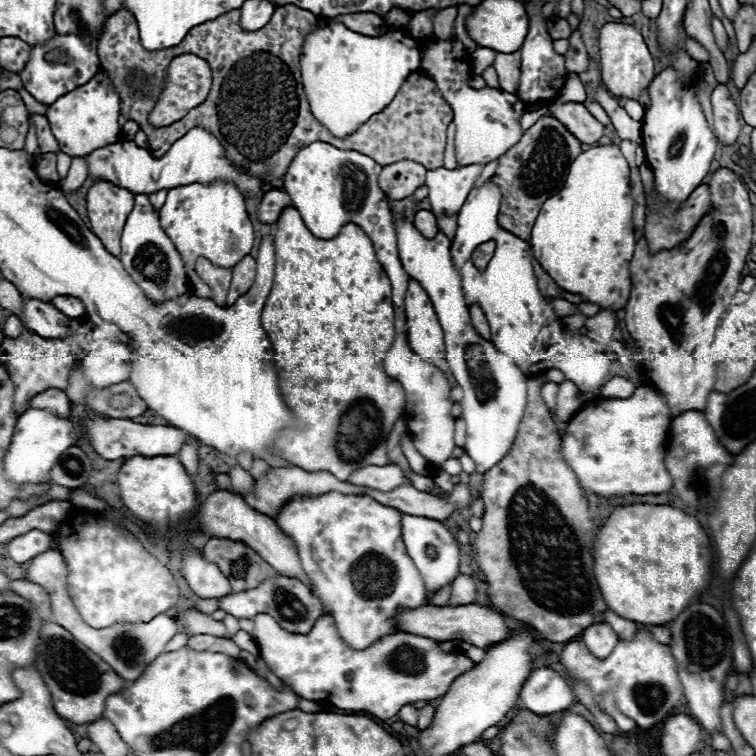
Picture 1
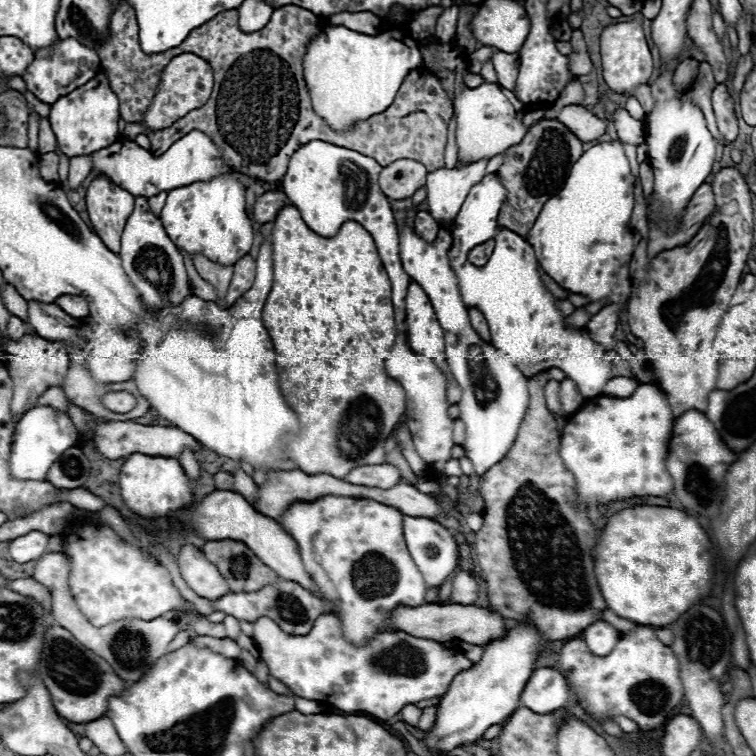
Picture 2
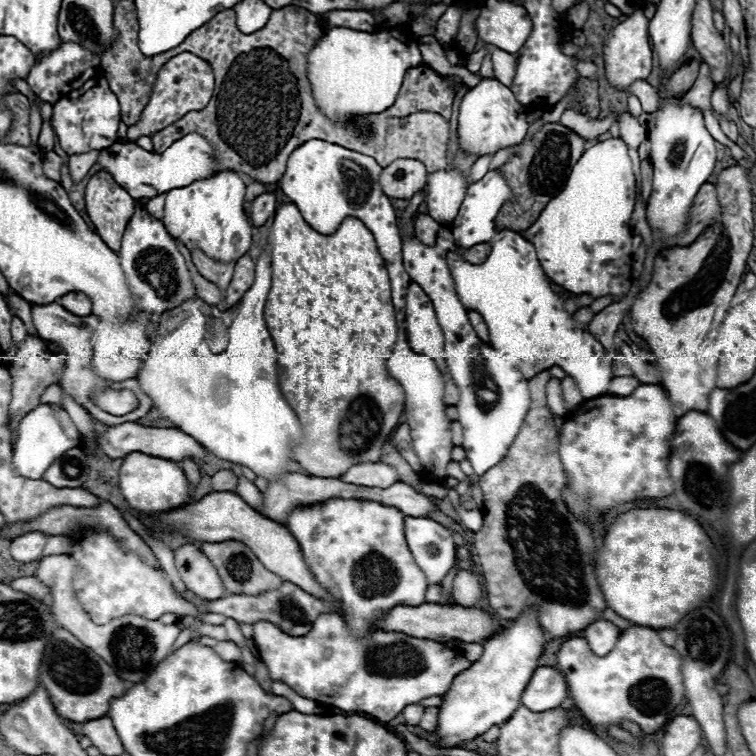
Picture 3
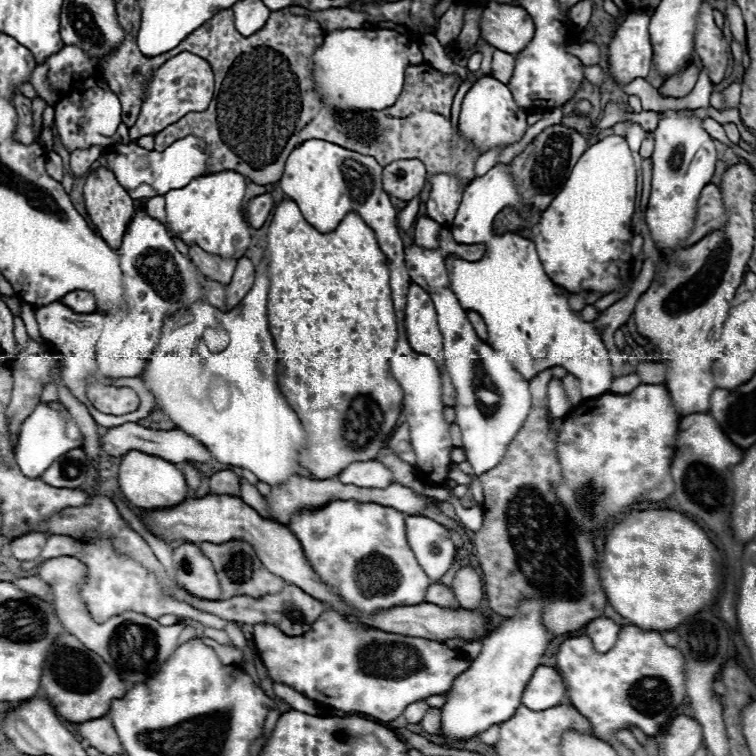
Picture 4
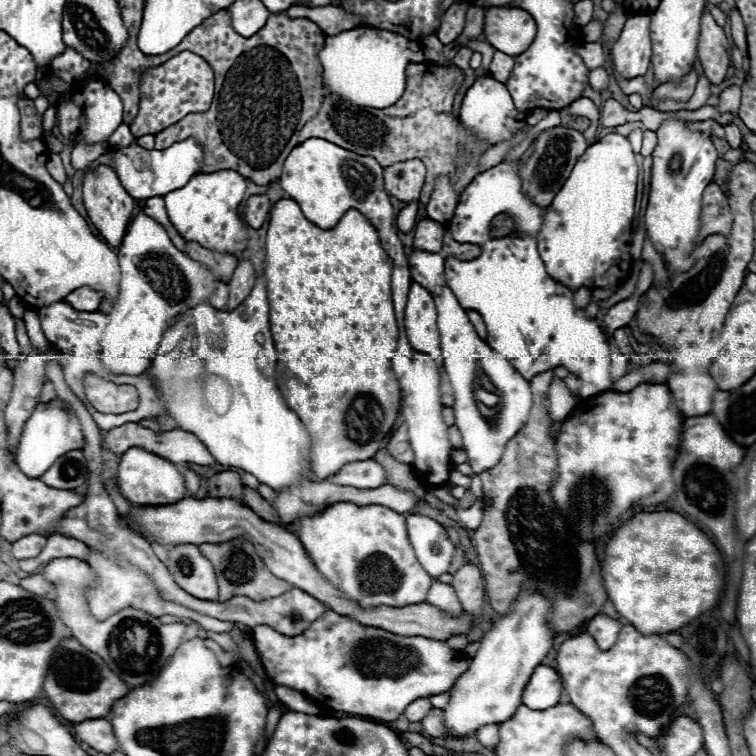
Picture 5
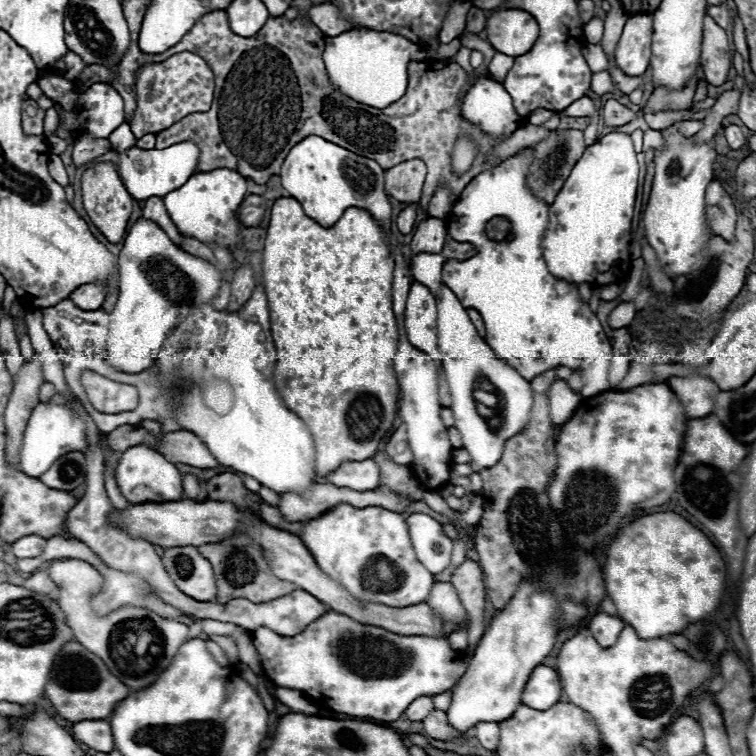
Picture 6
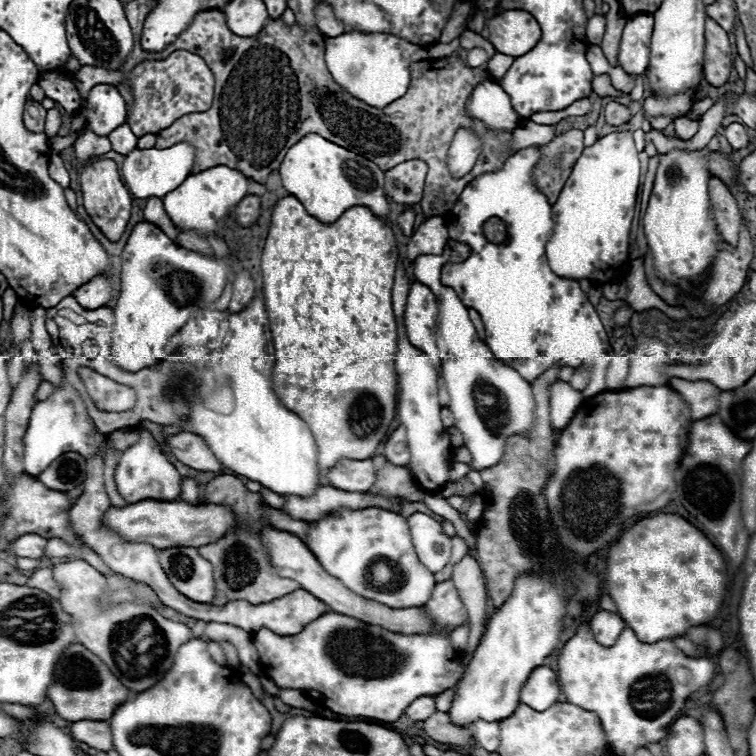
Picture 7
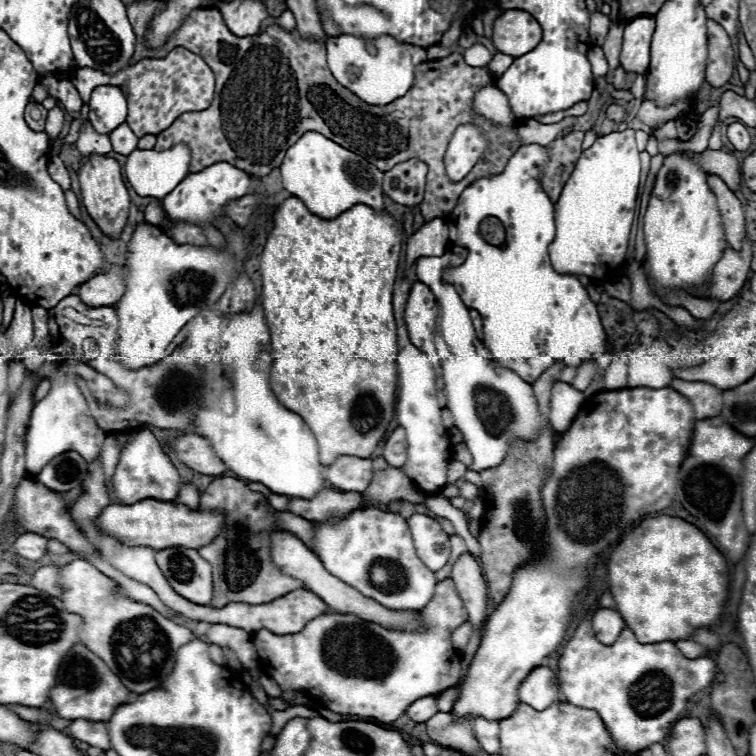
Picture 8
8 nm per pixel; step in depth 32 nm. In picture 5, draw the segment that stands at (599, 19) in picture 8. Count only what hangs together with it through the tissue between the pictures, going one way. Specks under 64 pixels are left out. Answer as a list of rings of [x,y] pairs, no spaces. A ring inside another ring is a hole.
[[[592,20],[590,24],[586,24],[582,28],[582,32],[584,32],[584,40],[586,42],[598,42],[602,38],[602,22]]]

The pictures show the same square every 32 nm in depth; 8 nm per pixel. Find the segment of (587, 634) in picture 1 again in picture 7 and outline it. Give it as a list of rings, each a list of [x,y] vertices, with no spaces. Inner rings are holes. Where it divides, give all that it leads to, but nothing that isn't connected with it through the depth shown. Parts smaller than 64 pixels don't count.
[[[598,610],[592,620],[590,620],[592,632],[596,636],[596,640],[602,646],[612,646],[616,642],[616,638],[620,636],[620,632],[626,628],[624,620],[614,614],[614,612],[606,612],[606,610]]]

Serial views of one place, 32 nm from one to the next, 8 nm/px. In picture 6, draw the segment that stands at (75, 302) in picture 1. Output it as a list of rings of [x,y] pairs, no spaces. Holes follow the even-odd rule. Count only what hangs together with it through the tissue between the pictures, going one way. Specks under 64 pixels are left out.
[[[94,282],[94,284],[84,284],[80,288],[76,288],[70,298],[74,300],[76,306],[80,306],[82,310],[98,310],[102,306],[102,302],[108,298],[108,286],[102,282]]]

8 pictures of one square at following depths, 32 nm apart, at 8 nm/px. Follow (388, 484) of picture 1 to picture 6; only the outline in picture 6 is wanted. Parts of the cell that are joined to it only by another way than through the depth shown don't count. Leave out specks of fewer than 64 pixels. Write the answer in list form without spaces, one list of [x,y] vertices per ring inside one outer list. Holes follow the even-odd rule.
[[[372,458],[360,460],[360,462],[348,460],[348,462],[342,462],[334,472],[330,472],[326,476],[326,480],[334,486],[340,486],[340,488],[364,492],[364,490],[374,490],[378,486],[380,470],[372,462]]]

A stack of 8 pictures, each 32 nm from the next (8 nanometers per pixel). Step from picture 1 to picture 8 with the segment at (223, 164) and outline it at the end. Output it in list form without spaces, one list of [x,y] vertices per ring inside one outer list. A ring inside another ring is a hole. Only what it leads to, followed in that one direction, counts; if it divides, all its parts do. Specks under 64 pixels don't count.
[[[178,144],[170,150],[134,150],[124,166],[126,178],[138,196],[164,198],[188,174],[190,150]]]

